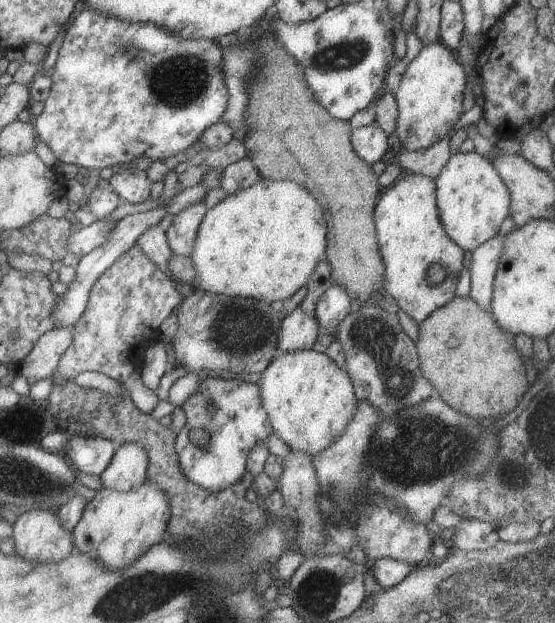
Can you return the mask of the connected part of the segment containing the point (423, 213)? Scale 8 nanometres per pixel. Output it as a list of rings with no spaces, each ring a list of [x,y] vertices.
[[[408,172],[398,183],[380,190],[372,221],[382,265],[384,291],[418,326],[432,311],[451,301],[462,271],[463,250],[444,233],[434,193],[434,180]]]

